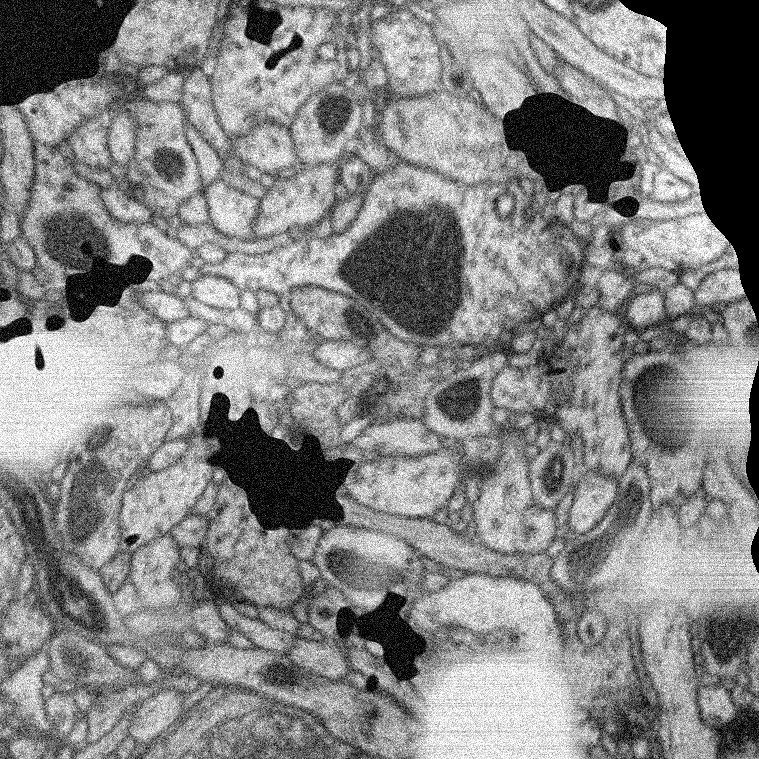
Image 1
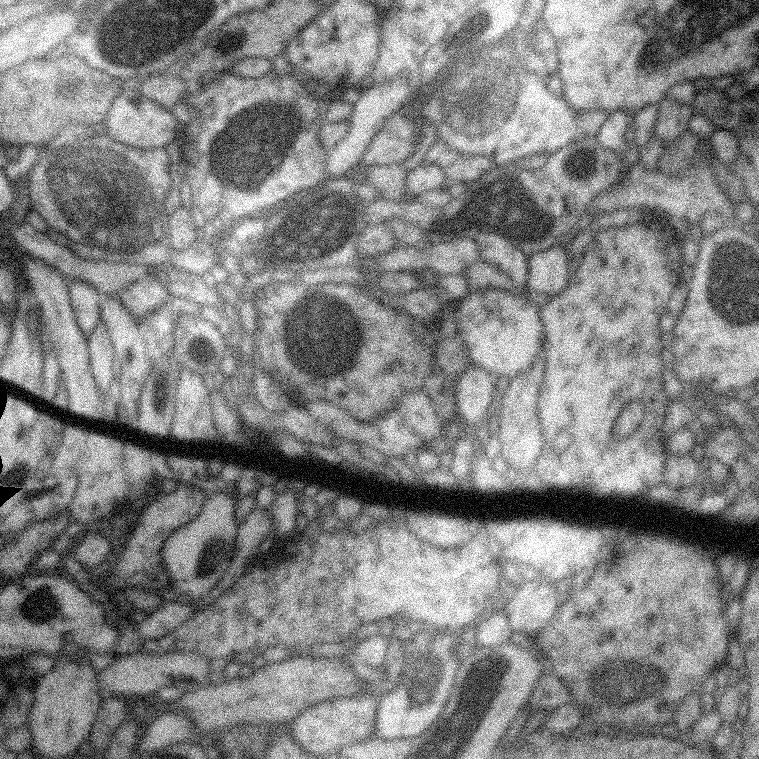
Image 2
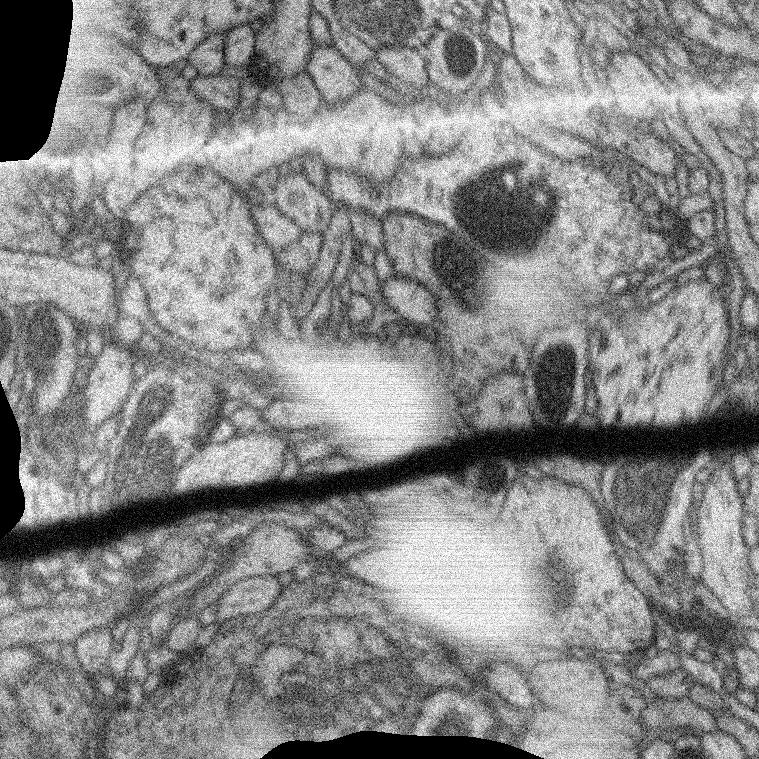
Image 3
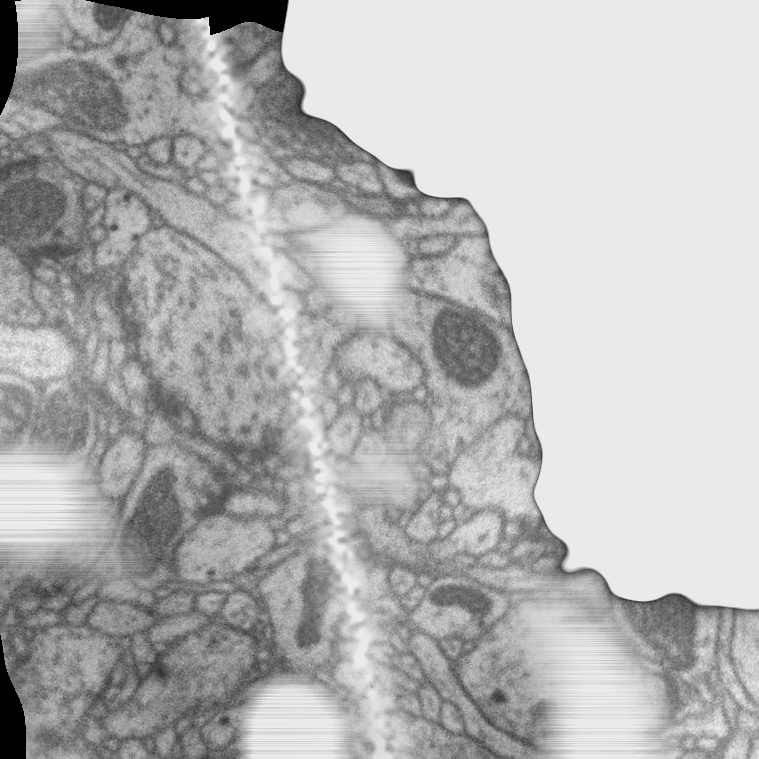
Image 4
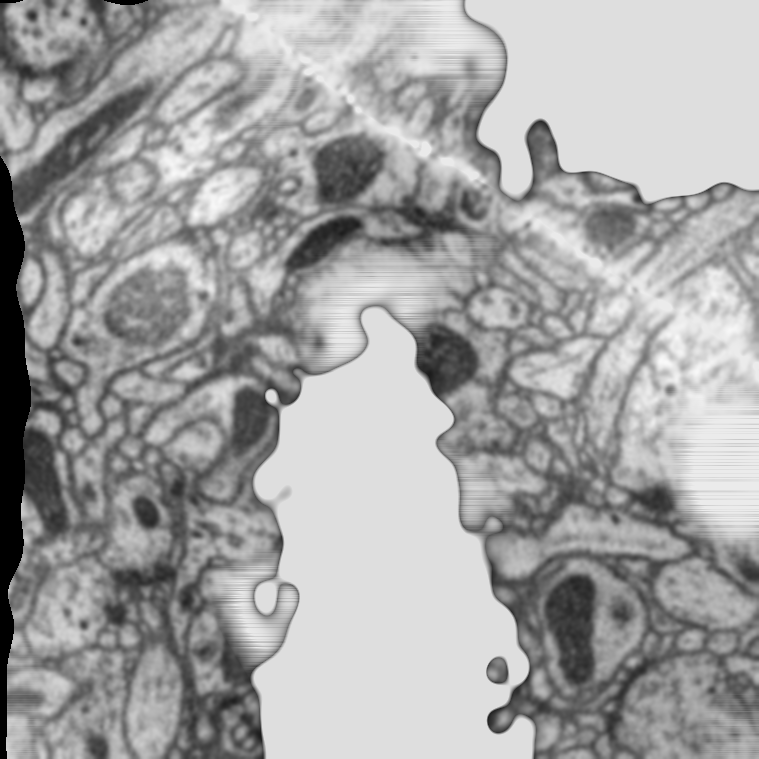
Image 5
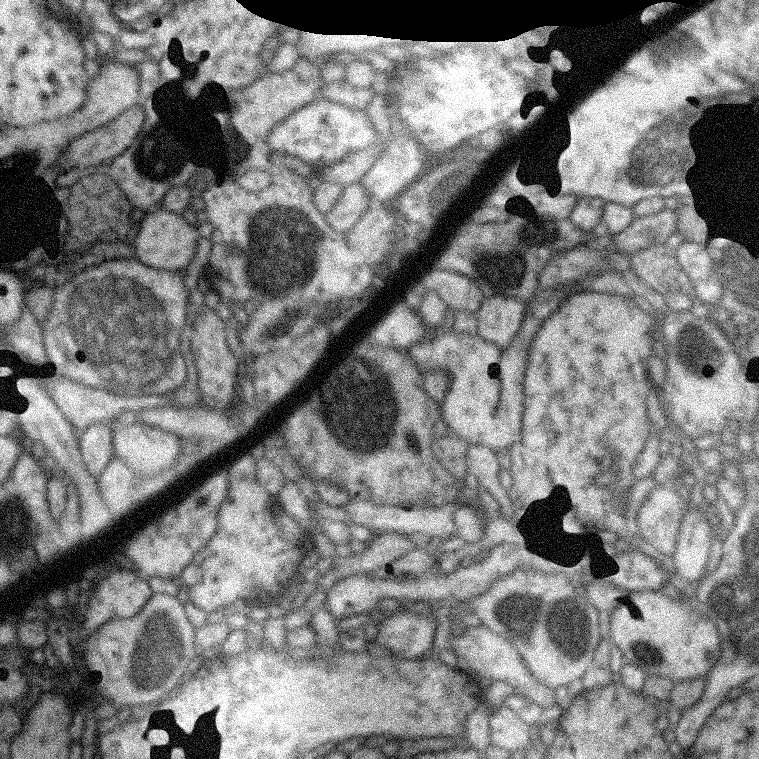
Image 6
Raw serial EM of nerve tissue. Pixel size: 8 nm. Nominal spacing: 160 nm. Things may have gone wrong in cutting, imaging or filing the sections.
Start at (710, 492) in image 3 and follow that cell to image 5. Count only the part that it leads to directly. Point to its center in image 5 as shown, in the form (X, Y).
(157, 687)

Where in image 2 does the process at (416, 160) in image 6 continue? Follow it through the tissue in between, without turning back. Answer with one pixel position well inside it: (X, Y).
(377, 103)

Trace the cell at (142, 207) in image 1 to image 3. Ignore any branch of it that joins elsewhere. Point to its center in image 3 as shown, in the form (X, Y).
(225, 94)

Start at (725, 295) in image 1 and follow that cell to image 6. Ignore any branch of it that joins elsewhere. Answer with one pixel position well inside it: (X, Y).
(143, 449)

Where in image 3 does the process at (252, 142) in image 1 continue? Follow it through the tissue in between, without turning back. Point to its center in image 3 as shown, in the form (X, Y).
(406, 64)

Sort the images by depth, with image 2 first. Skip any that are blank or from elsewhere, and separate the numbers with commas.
2, 6, 5, 4, 3, 1

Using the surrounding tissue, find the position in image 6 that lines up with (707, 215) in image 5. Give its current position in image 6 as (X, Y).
(616, 235)

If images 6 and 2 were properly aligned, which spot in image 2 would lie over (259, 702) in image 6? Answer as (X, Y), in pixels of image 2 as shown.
(320, 580)

